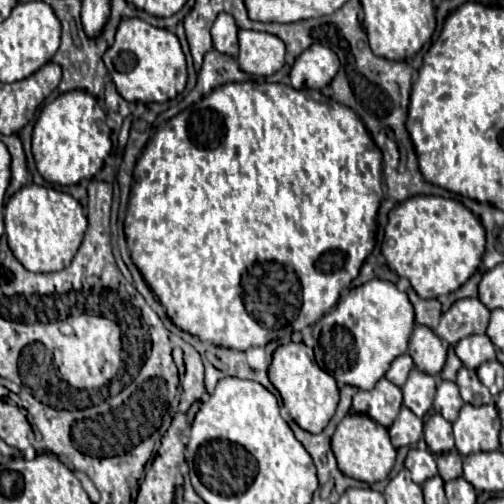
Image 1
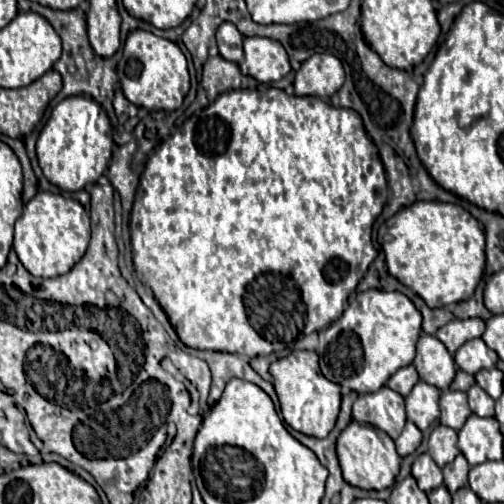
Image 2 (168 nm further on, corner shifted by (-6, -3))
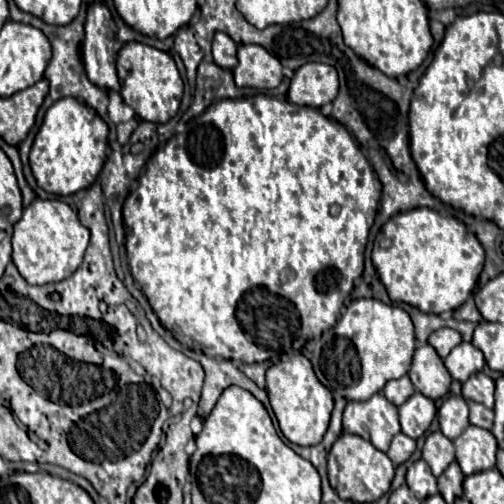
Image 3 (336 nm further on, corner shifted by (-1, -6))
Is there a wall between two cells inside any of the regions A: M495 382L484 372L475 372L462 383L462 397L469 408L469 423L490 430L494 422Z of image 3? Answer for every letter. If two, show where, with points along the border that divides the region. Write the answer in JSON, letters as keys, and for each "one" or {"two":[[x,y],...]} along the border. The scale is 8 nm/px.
{"A":{"two":[[466,399],[478,401],[492,409]]}}

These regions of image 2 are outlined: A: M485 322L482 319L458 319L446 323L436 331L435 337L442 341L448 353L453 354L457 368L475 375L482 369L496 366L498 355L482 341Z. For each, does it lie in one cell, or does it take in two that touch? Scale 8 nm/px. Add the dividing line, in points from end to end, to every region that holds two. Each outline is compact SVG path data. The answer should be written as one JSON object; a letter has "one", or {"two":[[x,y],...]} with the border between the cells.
{"A":{"two":[[480,338],[467,340],[453,354]]}}

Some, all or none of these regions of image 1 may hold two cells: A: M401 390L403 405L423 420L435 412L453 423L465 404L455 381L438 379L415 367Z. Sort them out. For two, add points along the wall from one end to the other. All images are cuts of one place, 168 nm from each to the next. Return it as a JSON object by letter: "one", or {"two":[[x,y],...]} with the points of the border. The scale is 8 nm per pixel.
{"A":{"two":[[438,379],[432,403],[433,411]]}}

